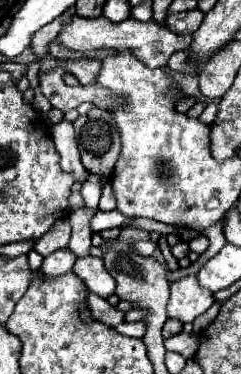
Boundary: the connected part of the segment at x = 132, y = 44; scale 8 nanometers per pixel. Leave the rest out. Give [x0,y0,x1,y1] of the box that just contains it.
[56,16,192,68]

